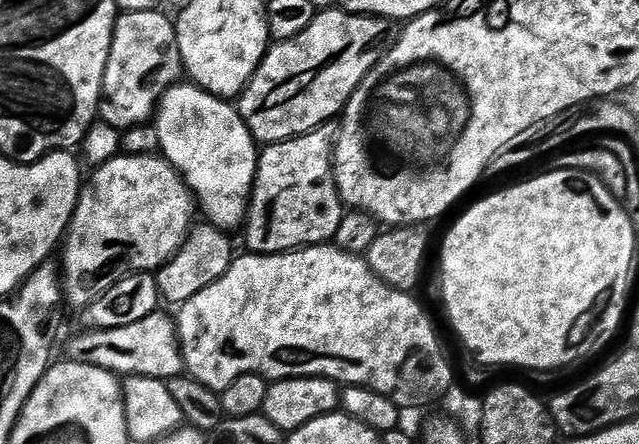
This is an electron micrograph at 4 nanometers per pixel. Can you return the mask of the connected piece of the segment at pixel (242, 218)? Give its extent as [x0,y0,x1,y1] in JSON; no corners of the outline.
[158,81,259,233]

